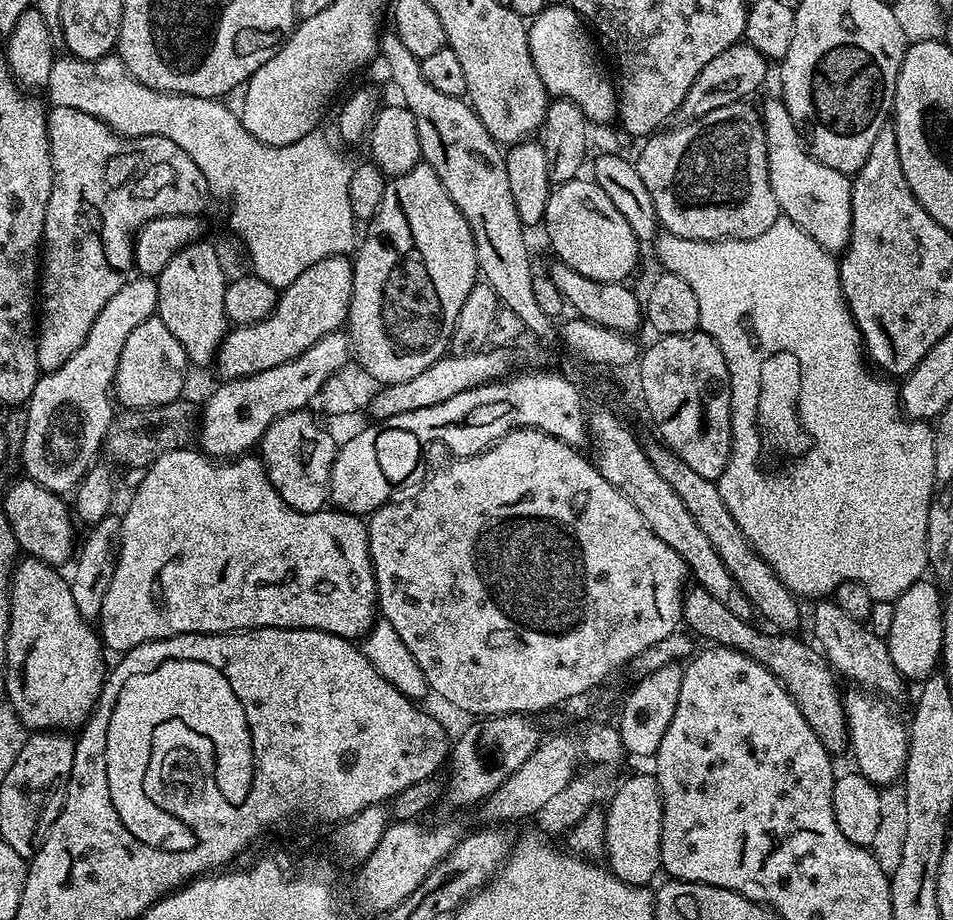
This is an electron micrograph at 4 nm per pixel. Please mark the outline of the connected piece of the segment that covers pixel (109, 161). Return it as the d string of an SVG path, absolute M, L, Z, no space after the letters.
M70 106L49 107L46 112L48 118L48 141L50 142L50 158L52 159L52 189L50 202L46 202L46 218L44 219L44 238L42 241L42 307L38 312L38 335L36 338L36 353L41 373L53 372L86 342L86 334L90 334L90 326L94 326L94 318L98 318L98 310L122 290L134 268L134 237L140 228L146 226L154 218L163 216L200 216L203 208L210 201L208 183L198 170L194 158L182 150L182 146L170 142L165 136L122 136L110 127L104 120L94 118L90 114L78 111Z

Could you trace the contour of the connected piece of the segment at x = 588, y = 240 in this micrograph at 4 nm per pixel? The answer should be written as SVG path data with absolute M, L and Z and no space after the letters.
M577 178L553 187L546 202L542 231L556 251L555 259L570 266L570 270L578 270L578 274L586 274L586 278L594 278L594 282L625 283L636 268L641 241L599 185L584 179Z

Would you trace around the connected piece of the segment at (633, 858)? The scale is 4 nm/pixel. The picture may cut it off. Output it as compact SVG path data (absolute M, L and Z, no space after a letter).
M640 772L637 776L628 776L616 788L604 815L604 851L608 856L606 867L612 875L622 882L633 884L639 888L651 885L656 872L661 871L660 851L662 850L662 794L658 790L655 775Z

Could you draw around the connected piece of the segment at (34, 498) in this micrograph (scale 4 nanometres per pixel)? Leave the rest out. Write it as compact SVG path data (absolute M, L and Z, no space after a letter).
M21 478L17 484L9 486L2 510L10 522L16 547L21 553L53 566L64 566L67 560L69 563L73 559L74 549L78 544L77 525L74 523L74 512L69 501L67 504L64 500L67 499L61 493L46 490L27 478Z

